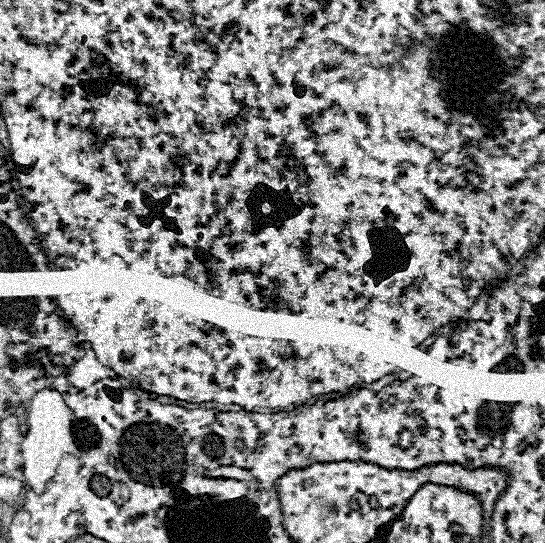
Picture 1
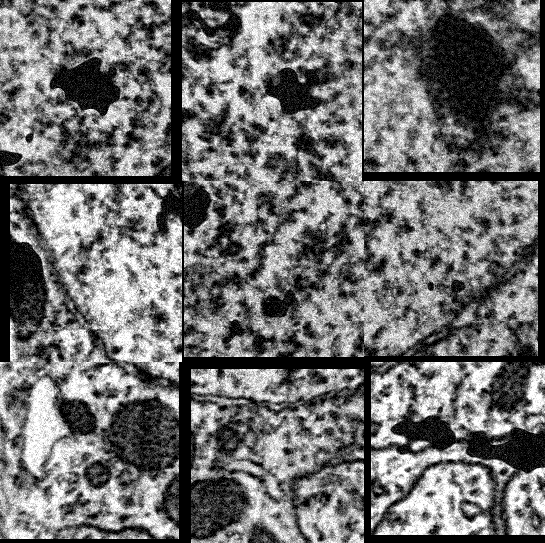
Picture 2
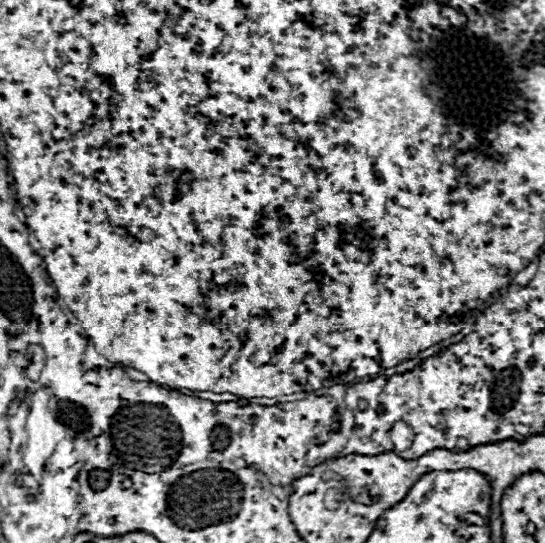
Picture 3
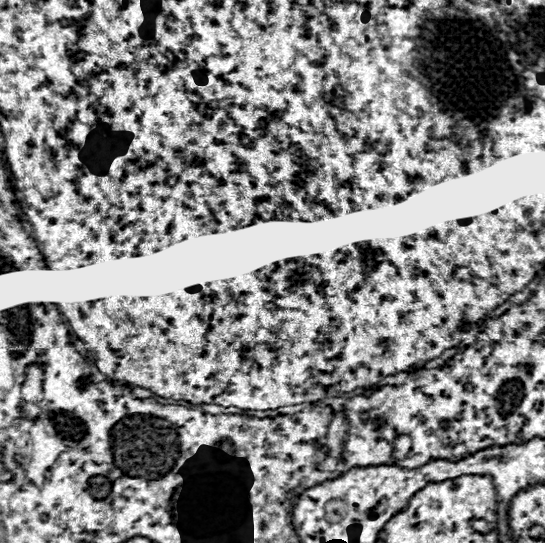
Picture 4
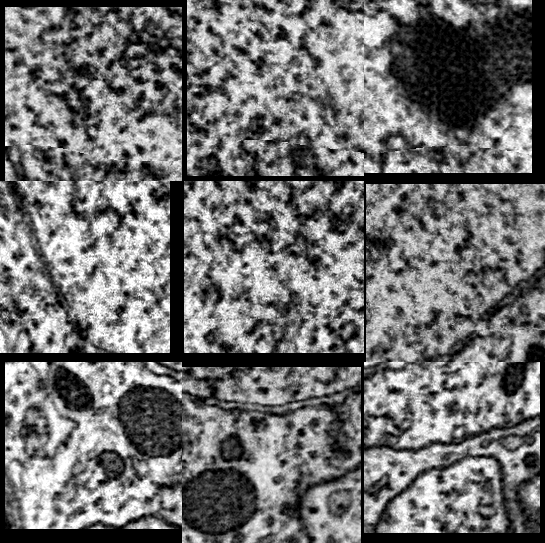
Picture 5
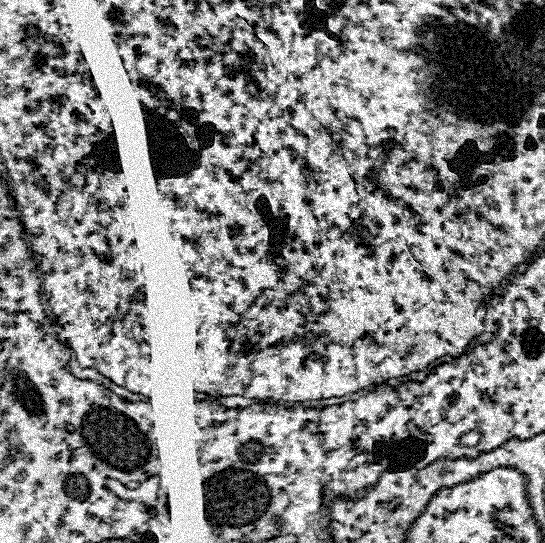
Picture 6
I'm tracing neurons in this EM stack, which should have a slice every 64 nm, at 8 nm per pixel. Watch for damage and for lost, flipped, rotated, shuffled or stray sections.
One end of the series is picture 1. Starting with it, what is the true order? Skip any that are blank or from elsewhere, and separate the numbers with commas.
1, 2, 3, 4, 5, 6

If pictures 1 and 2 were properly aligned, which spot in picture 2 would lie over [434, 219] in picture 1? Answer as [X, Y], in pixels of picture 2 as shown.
[424, 227]

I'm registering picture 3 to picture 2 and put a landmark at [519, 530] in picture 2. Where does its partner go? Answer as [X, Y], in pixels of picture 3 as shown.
[512, 538]

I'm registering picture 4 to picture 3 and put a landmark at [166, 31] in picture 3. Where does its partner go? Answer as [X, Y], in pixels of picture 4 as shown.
[164, 21]

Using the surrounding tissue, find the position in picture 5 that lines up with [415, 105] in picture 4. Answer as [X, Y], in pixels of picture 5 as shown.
[394, 111]

